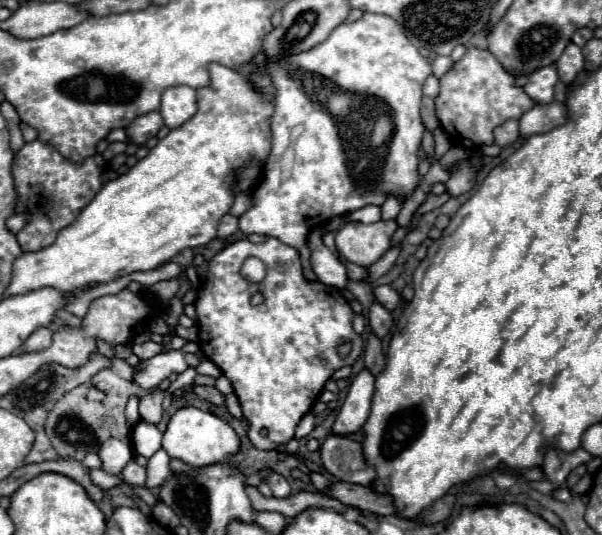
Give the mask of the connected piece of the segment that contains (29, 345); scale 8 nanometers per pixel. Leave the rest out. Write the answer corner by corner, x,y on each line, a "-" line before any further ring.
41,327
35,333
31,333
25,343
23,343
23,351
31,353
31,351
43,351
51,345
51,337
53,337
53,327

